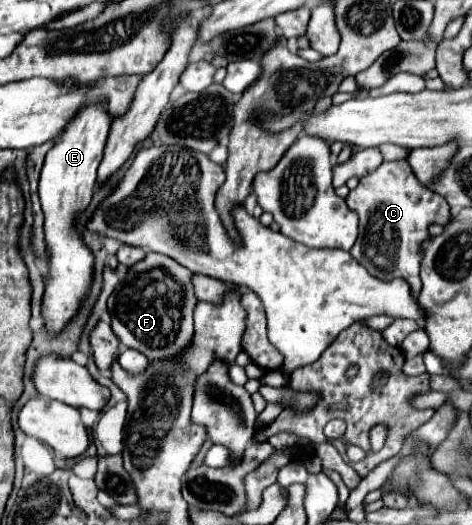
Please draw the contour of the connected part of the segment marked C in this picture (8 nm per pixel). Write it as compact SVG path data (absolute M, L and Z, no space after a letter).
M407 160L383 162L375 172L363 176L359 186L349 192L347 206L359 216L359 236L351 248L351 256L367 268L369 274L381 280L405 278L413 294L421 290L419 278L419 244L429 238L427 226L431 222L447 224L451 218L451 208L443 196L423 188Z

